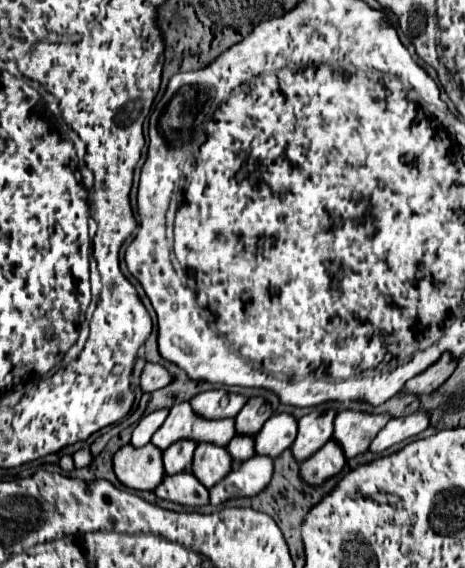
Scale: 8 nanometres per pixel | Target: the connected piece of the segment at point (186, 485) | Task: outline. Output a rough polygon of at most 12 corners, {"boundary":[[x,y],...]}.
{"boundary":[[190,470],[164,476],[158,498],[184,506],[208,504],[208,488]]}

